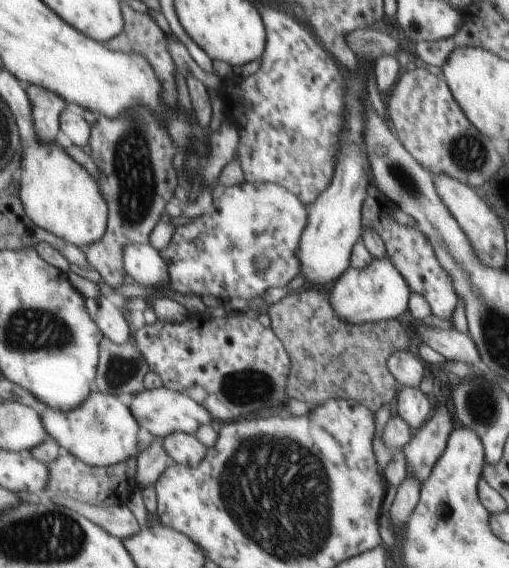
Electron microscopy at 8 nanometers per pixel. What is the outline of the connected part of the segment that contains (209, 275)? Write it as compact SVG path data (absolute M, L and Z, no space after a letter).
M273 183L215 184L209 191L210 209L175 227L167 247L158 251L169 280L165 288L199 297L209 294L221 301L239 296L257 298L267 288L282 291L300 272L296 250L305 226L306 206Z

